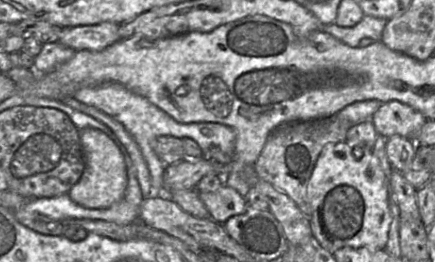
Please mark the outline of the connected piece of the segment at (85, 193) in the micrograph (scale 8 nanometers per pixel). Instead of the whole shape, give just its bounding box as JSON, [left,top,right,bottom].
[68,128,127,208]

